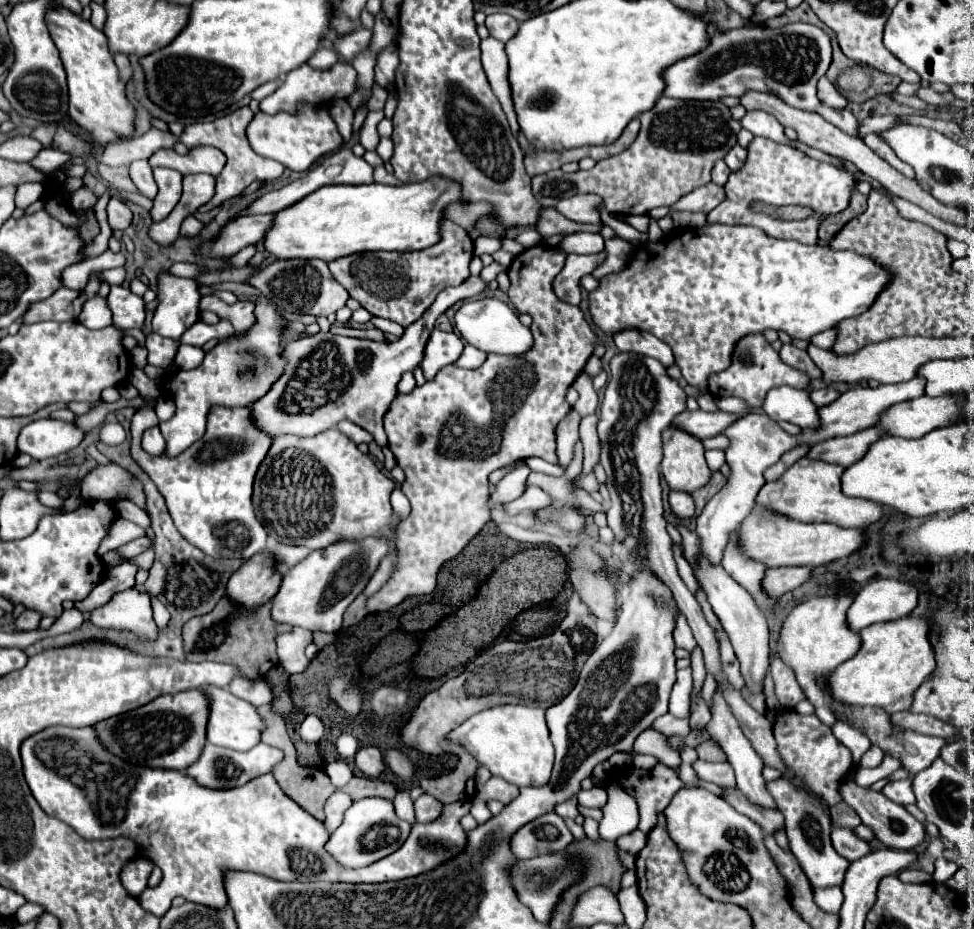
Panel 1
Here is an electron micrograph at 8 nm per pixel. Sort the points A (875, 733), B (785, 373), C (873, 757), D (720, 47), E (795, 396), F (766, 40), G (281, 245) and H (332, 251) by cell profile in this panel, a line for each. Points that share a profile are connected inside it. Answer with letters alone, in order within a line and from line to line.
A
B
C
D F
E
G H

